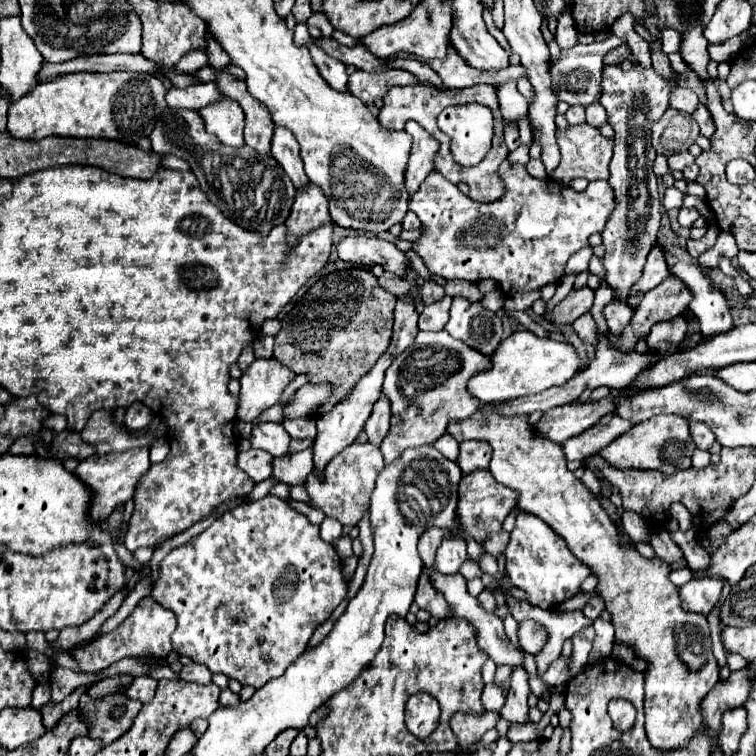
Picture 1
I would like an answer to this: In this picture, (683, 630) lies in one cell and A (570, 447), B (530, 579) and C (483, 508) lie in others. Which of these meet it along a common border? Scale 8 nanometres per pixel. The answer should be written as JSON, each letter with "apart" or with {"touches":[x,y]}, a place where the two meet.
{"A":{"touches":[564,453]},"B":{"touches":[561,538]},"C":{"touches":[504,485]}}

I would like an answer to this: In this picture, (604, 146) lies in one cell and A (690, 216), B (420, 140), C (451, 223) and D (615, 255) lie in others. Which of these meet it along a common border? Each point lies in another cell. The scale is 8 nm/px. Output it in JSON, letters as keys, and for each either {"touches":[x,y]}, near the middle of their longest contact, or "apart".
{"A":"apart","B":"apart","C":{"touches":[558,182]},"D":{"touches":[611,159]}}

